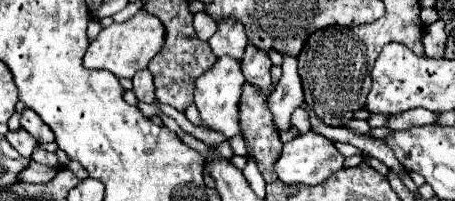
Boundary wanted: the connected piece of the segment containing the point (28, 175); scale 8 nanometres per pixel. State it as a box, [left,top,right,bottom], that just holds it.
[21,161,61,183]

